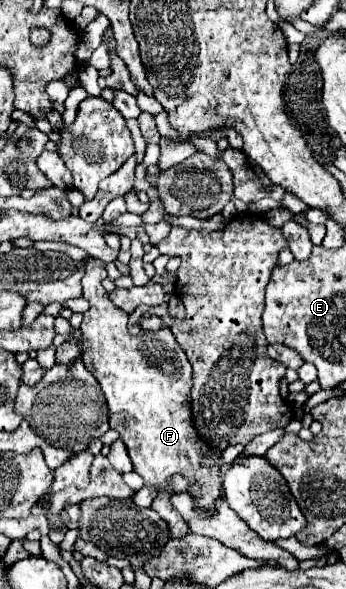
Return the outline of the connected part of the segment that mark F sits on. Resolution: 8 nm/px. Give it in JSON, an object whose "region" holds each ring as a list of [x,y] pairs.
{"region":[[[90,259],[84,261],[84,265],[86,273],[82,279],[82,297],[90,303],[90,309],[84,313],[84,321],[80,325],[84,365],[98,379],[104,391],[110,411],[110,427],[116,429],[120,439],[126,443],[134,471],[144,479],[144,485],[158,491],[152,501],[152,509],[168,523],[170,539],[182,539],[190,533],[190,529],[180,513],[172,509],[170,497],[176,491],[168,487],[168,479],[180,473],[192,481],[188,493],[196,499],[202,515],[214,513],[214,503],[224,497],[222,481],[218,477],[222,453],[198,437],[194,427],[190,409],[190,363],[166,325],[162,327],[162,335],[142,333],[140,337],[132,337],[126,329],[128,315],[112,305],[102,287],[102,279],[108,275],[104,263]]]}

